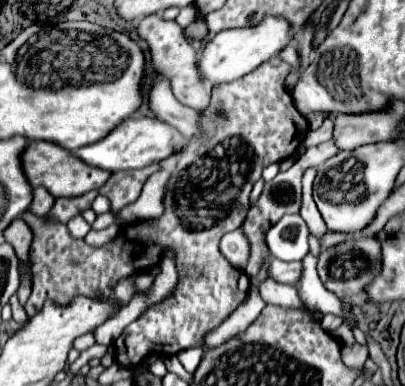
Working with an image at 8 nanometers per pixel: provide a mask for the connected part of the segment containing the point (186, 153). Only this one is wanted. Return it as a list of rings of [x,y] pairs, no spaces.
[[[271,59],[263,63],[259,69],[251,71],[249,75],[233,81],[213,87],[211,105],[201,111],[203,117],[203,139],[193,139],[187,143],[187,147],[181,151],[181,159],[177,163],[177,169],[173,171],[165,195],[165,213],[159,219],[141,221],[135,225],[129,225],[121,229],[115,241],[103,245],[103,247],[91,247],[83,239],[71,239],[67,227],[55,219],[37,217],[31,211],[25,211],[21,219],[31,227],[35,239],[29,251],[31,261],[31,273],[33,273],[33,293],[29,301],[25,303],[25,311],[29,317],[37,315],[45,303],[45,299],[53,299],[57,303],[67,303],[75,295],[87,295],[93,299],[107,299],[113,293],[113,287],[125,273],[135,271],[147,271],[149,267],[157,265],[165,249],[173,249],[177,257],[177,271],[179,271],[179,285],[175,293],[161,305],[155,305],[147,309],[137,321],[133,321],[123,335],[115,343],[115,359],[119,365],[131,369],[141,365],[145,357],[151,353],[161,355],[177,355],[183,349],[199,347],[201,337],[205,331],[213,329],[213,325],[219,325],[229,313],[233,313],[247,297],[249,293],[249,277],[235,269],[219,251],[219,241],[225,233],[237,229],[245,221],[247,207],[241,203],[249,203],[249,193],[255,181],[261,179],[261,171],[277,161],[289,159],[295,149],[299,149],[305,133],[309,131],[307,119],[295,109],[291,93],[285,89],[285,77],[291,71],[289,63],[283,59]]]

